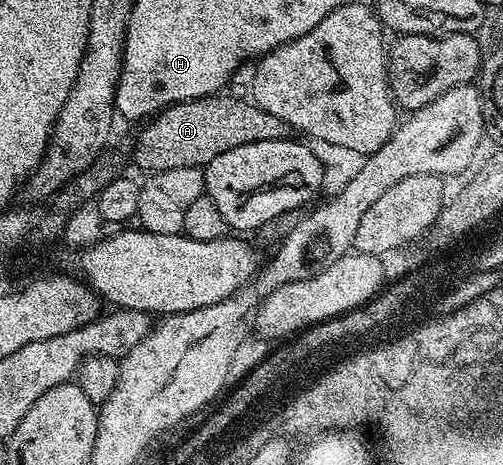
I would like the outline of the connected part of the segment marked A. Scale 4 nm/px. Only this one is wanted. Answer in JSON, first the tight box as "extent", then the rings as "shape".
{"extent":[133,95,287,173],"shape":[[[214,95],[194,101],[181,101],[146,120],[145,127],[137,137],[137,146],[133,149],[134,163],[149,173],[175,171],[175,167],[201,169],[209,165],[215,155],[231,151],[231,147],[286,140],[287,126],[283,119],[275,119],[271,111],[263,111],[252,100],[240,101],[237,97],[225,96]]]}

